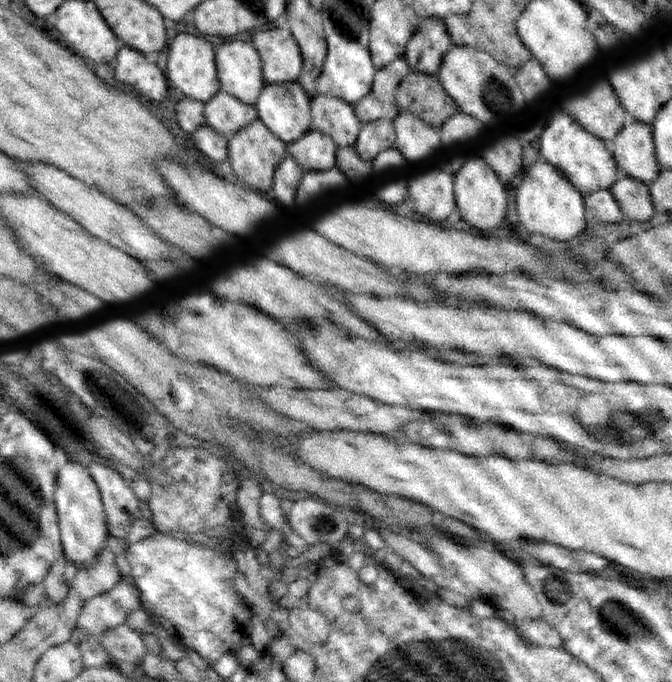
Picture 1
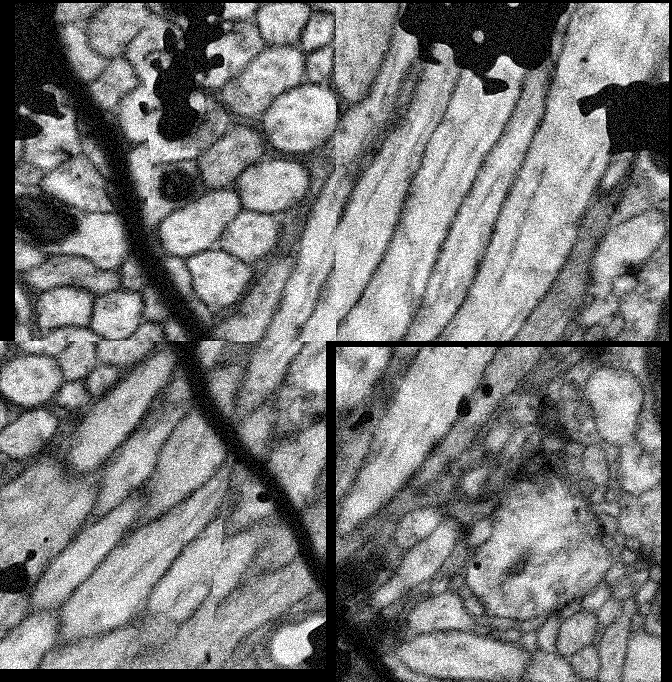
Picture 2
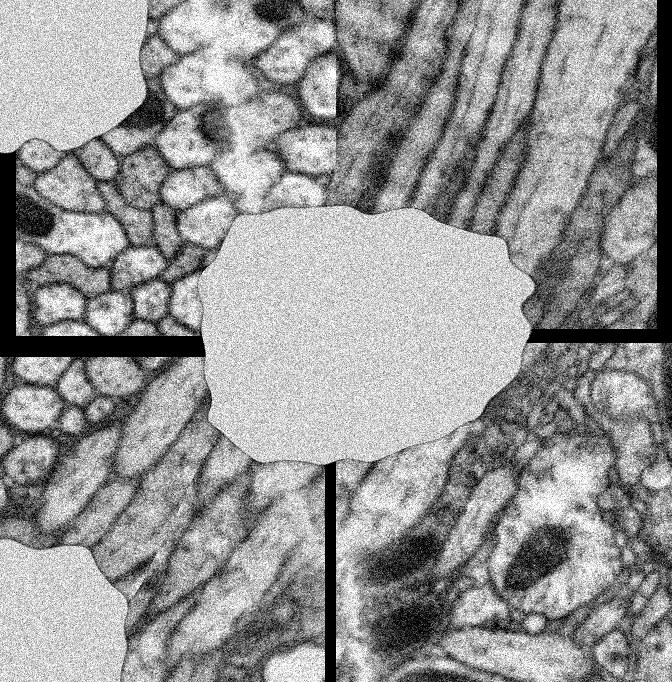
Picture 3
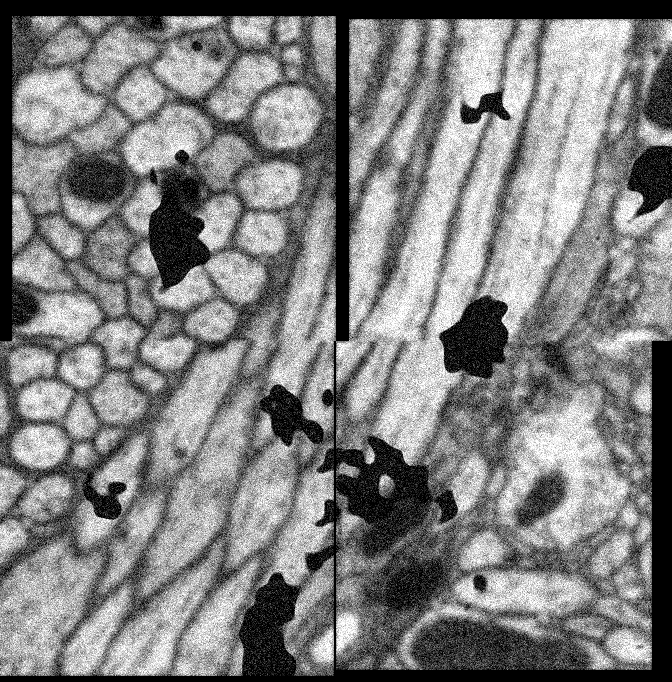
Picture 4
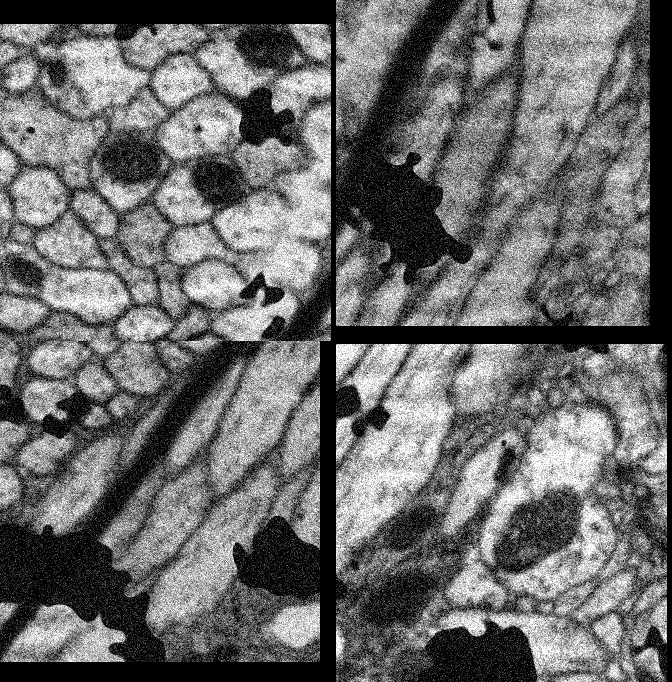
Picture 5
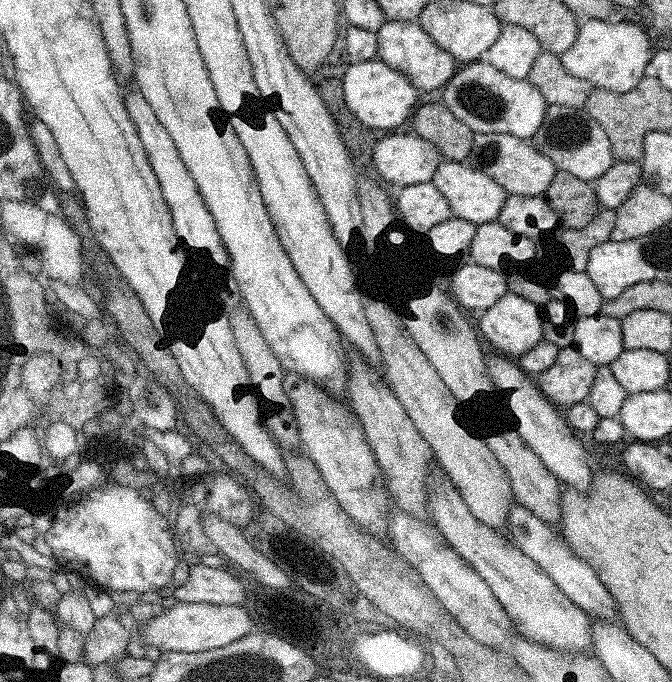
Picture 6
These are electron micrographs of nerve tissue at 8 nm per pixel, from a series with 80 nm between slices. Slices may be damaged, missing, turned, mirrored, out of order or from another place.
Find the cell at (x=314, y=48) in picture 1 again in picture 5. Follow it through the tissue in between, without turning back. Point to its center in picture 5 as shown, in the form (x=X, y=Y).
(x=64, y=326)

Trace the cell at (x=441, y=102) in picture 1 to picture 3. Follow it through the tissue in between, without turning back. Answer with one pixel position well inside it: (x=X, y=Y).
(x=141, y=174)

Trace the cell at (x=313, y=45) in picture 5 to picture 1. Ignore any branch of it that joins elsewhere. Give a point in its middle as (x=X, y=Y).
(x=633, y=153)

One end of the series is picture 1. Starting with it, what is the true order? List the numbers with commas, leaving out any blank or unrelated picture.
1, 6, 2, 4, 3, 5

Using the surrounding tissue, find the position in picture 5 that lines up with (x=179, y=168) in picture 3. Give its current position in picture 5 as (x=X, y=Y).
(x=174, y=224)

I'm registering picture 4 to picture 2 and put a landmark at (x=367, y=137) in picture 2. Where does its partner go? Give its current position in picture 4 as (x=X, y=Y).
(x=364, y=131)

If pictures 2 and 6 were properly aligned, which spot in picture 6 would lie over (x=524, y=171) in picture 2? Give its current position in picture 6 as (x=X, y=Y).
(x=136, y=151)

